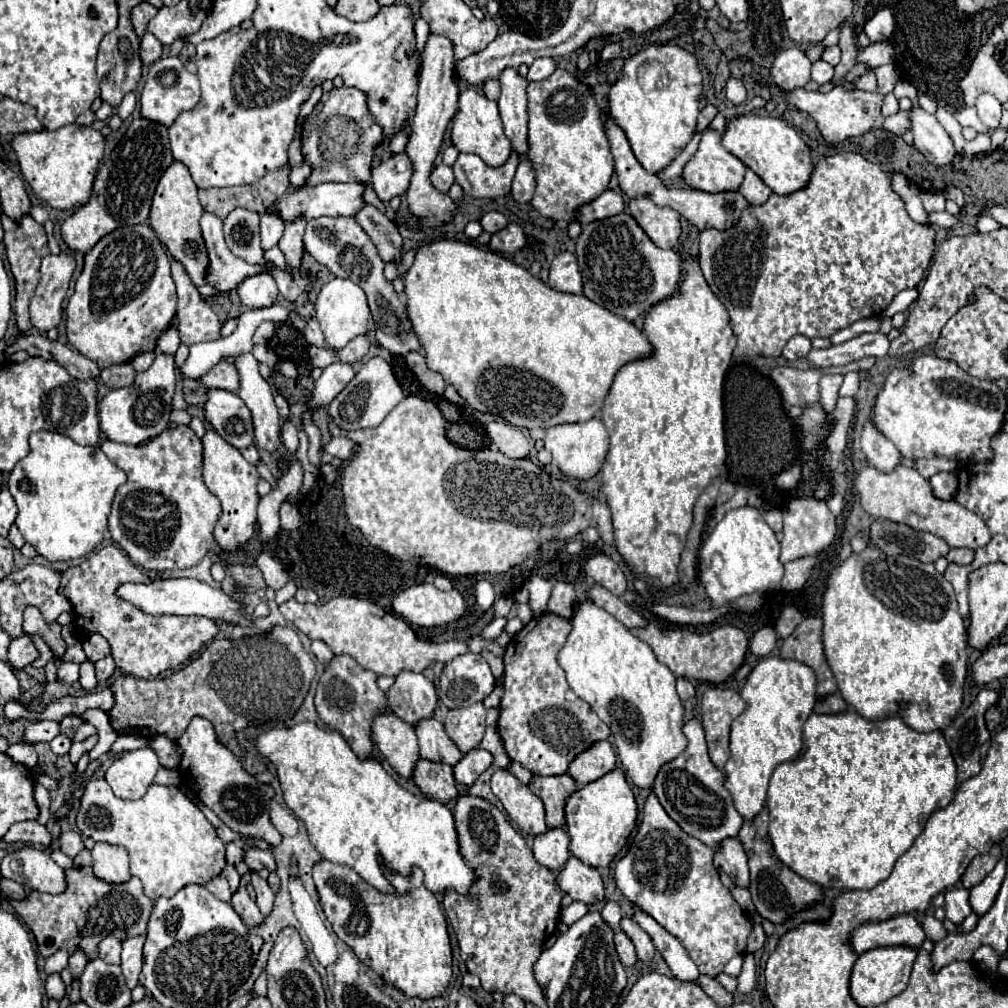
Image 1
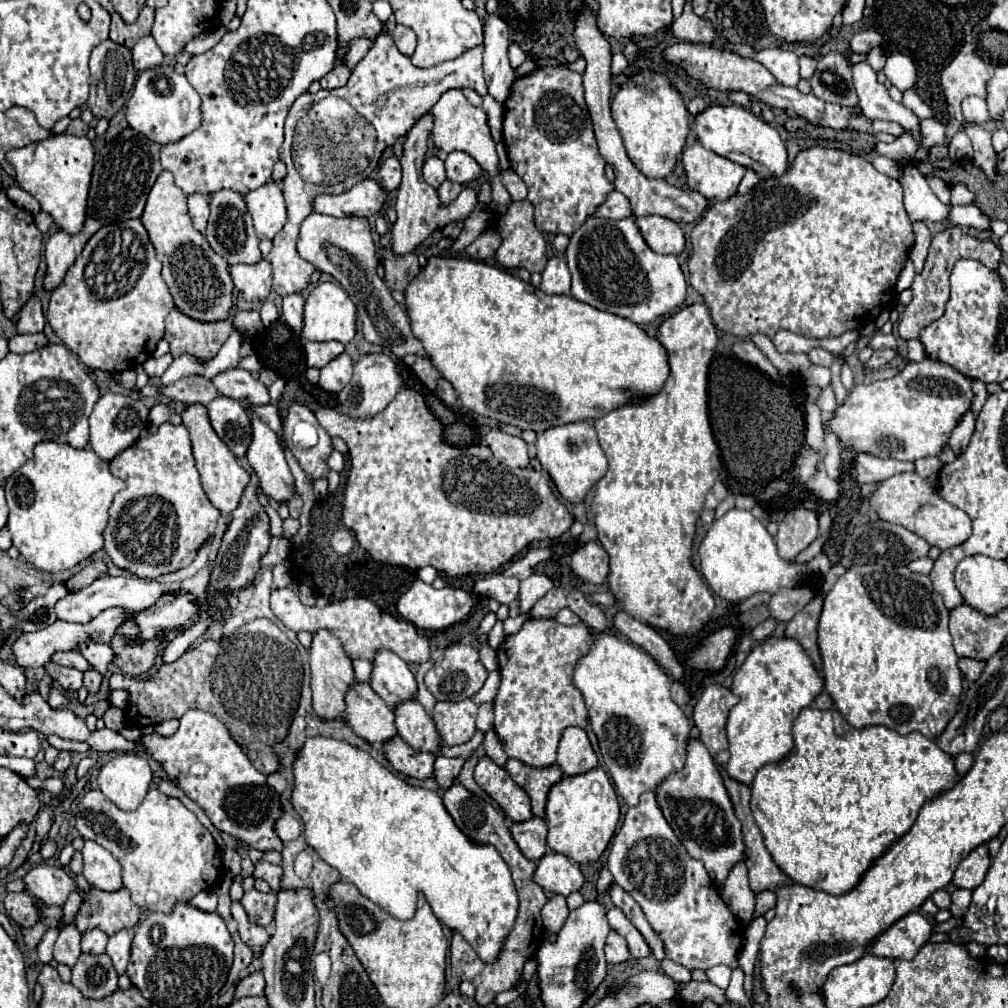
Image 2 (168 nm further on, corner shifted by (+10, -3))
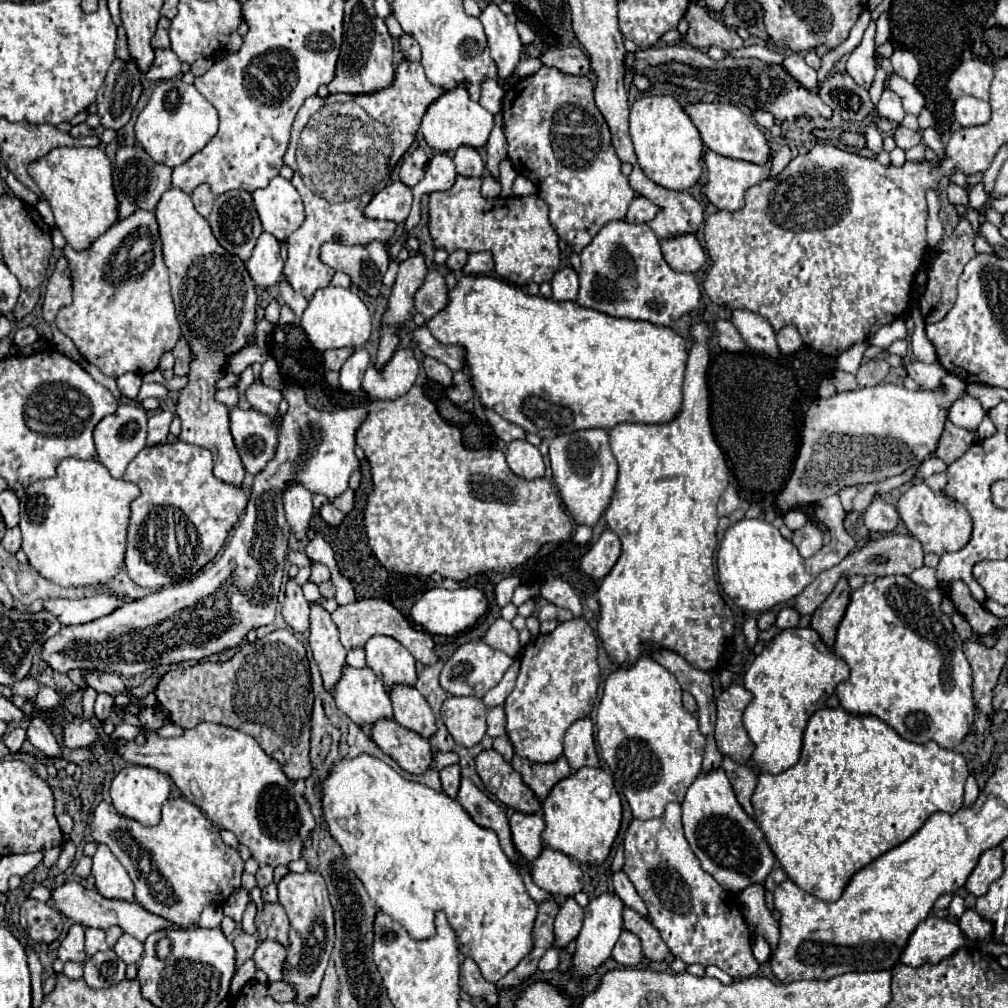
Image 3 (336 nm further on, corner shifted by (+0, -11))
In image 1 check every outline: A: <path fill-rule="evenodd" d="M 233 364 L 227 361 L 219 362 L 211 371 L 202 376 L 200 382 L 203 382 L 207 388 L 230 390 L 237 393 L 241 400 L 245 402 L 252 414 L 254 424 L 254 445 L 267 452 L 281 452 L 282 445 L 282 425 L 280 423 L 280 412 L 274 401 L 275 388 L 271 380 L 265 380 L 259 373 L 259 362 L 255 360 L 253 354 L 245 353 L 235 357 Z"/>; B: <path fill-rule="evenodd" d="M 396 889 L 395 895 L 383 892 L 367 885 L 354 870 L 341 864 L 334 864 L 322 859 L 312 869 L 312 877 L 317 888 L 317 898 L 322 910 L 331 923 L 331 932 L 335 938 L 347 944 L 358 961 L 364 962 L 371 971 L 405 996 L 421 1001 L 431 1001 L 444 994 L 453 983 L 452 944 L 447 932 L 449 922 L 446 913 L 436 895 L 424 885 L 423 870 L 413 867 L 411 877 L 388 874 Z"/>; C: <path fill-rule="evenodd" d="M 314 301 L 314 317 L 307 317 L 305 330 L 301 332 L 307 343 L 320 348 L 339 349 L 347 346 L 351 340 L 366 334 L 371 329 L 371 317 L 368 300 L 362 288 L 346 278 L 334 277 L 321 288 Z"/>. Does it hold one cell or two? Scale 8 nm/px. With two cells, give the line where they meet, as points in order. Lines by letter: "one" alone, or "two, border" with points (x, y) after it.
A: two, border (234, 363), (239, 378), (239, 386), (236, 392)
B: one
C: two, border (314, 316), (322, 331), (324, 341), (329, 347)

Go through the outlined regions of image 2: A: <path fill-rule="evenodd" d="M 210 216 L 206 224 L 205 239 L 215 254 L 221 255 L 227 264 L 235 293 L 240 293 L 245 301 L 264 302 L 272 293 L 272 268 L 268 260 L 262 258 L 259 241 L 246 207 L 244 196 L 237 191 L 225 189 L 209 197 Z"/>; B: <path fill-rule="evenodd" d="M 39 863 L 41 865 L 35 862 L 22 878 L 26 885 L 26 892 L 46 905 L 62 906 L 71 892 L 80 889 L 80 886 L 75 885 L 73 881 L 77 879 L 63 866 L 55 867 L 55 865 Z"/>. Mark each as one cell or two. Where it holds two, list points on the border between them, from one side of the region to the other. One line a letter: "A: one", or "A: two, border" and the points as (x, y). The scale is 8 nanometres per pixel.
A: two, border (262, 258), (254, 263), (239, 262), (230, 266)
B: one

